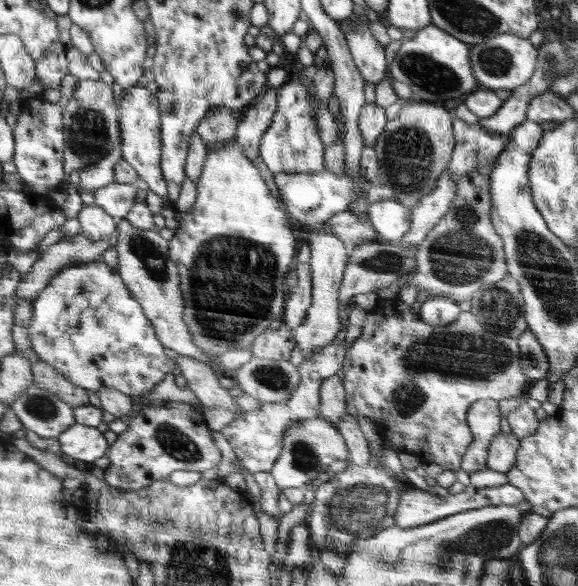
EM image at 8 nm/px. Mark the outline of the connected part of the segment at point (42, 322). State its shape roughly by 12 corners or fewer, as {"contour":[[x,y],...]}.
{"contour":[[117,269],[33,299],[39,359],[94,392],[149,393],[175,361]]}

